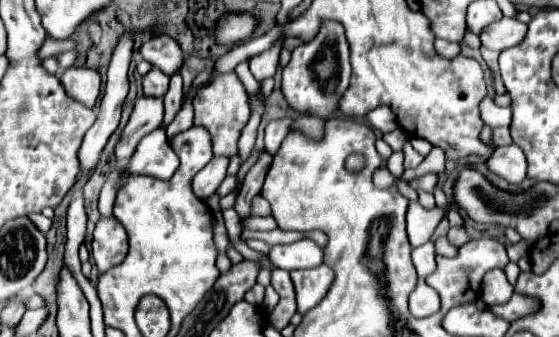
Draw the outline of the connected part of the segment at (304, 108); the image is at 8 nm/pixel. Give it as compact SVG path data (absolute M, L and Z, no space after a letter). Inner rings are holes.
M324 20L318 34L292 50L288 66L282 70L282 92L288 104L300 112L310 112L322 120L330 118L338 110L338 96L350 82L350 46L344 34L344 26L336 20Z

